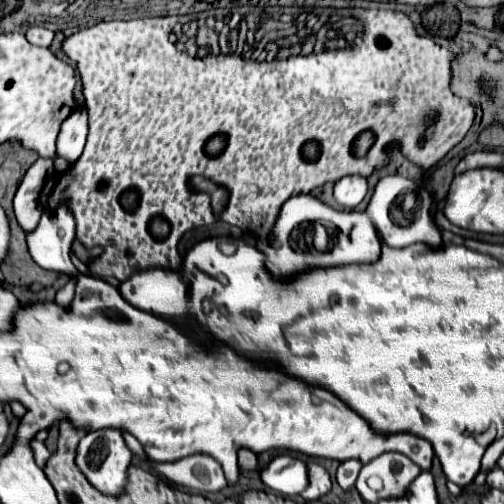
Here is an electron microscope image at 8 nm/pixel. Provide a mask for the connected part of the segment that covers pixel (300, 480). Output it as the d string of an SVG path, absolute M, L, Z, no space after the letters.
M291 454L275 456L259 474L266 487L287 496L297 496L307 486L307 466Z

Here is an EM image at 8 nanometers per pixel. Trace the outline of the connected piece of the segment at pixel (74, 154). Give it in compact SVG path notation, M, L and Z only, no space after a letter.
M77 108L65 122L59 134L59 154L65 156L67 152L67 160L75 162L81 156L83 144L85 144L85 136L87 136L87 110L85 108Z

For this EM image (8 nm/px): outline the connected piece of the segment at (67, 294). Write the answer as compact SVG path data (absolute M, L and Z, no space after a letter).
M69 280L59 292L57 292L57 296L55 296L55 302L59 304L59 306L69 306L71 304L71 296L73 296L73 292L75 292L75 282L73 280Z

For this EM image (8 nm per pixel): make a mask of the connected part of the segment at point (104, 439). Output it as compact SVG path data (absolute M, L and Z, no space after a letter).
M101 428L101 430L91 430L77 448L77 466L81 472L87 476L87 480L101 490L103 494L121 494L123 484L127 480L127 468L131 464L133 452L127 448L123 436L115 428Z

